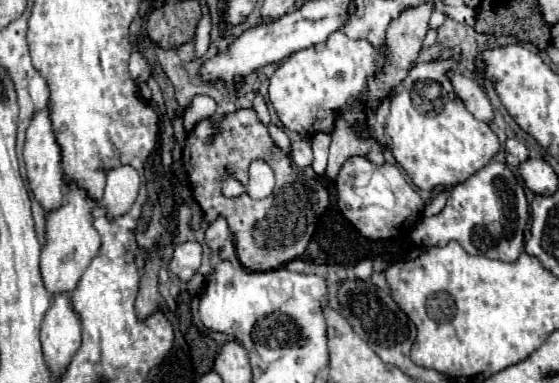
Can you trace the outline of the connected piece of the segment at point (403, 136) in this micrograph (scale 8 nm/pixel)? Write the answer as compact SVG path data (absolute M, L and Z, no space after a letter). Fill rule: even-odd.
M450 60L428 62L424 66L416 64L414 72L410 72L410 76L402 80L402 84L398 84L388 96L384 96L376 108L366 110L366 124L354 124L354 128L372 128L372 140L380 140L380 144L394 154L396 164L404 168L414 186L424 192L432 192L436 186L454 186L464 182L468 176L472 176L472 172L484 168L484 164L500 148L498 138L494 138L494 132L486 128L486 122L480 122L480 136L476 136L476 118L464 116L468 112L462 108L462 100L454 94L448 78L444 76L448 68Z

